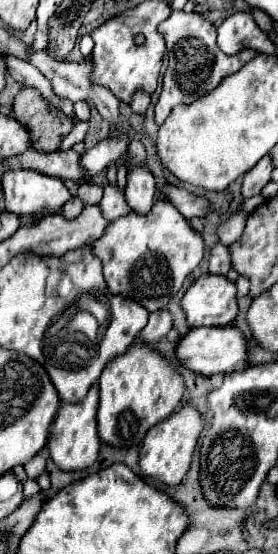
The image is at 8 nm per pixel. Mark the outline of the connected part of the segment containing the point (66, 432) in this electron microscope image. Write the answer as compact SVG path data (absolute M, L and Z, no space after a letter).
M95 384L95 386L91 386L91 390L87 392L83 402L61 404L61 410L55 416L51 430L49 430L49 438L47 438L49 456L57 464L57 468L61 468L65 472L75 472L75 470L89 468L97 460L99 446L101 446L101 440L97 436L97 420L95 420L97 402L99 402L99 388Z

